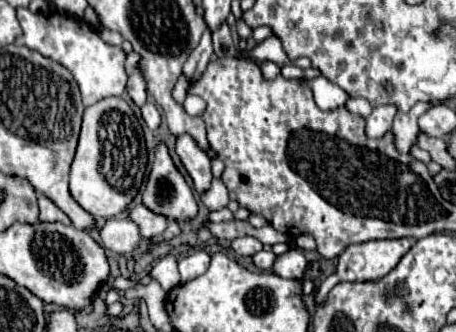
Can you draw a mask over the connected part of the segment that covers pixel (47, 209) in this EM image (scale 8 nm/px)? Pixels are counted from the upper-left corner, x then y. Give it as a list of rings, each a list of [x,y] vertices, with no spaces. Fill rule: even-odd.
[[[38,195],[38,207],[40,207],[40,221],[60,221],[64,225],[70,225],[66,213],[62,213],[48,197]]]

